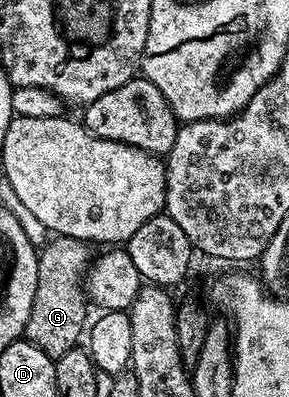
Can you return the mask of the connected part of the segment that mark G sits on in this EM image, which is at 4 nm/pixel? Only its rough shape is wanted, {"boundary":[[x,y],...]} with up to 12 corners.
{"boundary":[[54,236],[37,255],[24,340],[51,358],[87,329],[90,246]]}

